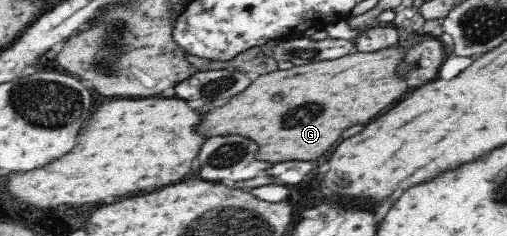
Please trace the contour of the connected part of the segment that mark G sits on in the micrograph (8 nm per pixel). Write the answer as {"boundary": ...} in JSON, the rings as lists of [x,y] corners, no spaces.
{"boundary":[[[397,44],[379,52],[355,52],[337,60],[312,62],[309,66],[291,70],[277,69],[266,75],[253,77],[249,88],[241,96],[233,98],[227,106],[209,110],[197,130],[201,130],[201,134],[205,134],[207,138],[215,134],[241,134],[245,138],[253,138],[253,142],[259,144],[257,158],[265,162],[317,160],[339,140],[343,130],[355,124],[371,122],[381,110],[397,102],[409,90],[405,78],[397,74],[397,66],[405,58],[405,52],[407,48]]]}

